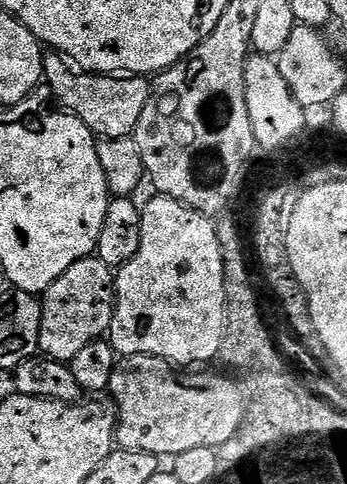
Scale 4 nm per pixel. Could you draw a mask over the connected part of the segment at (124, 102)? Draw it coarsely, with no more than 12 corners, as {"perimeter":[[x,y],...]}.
{"perimeter":[[42,59],[63,111],[99,139],[129,138],[150,99],[142,76]]}

